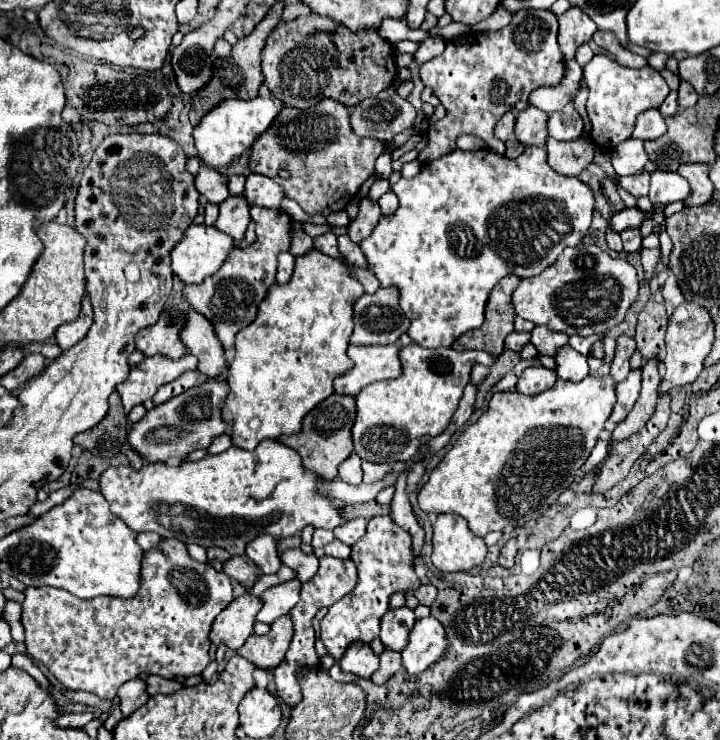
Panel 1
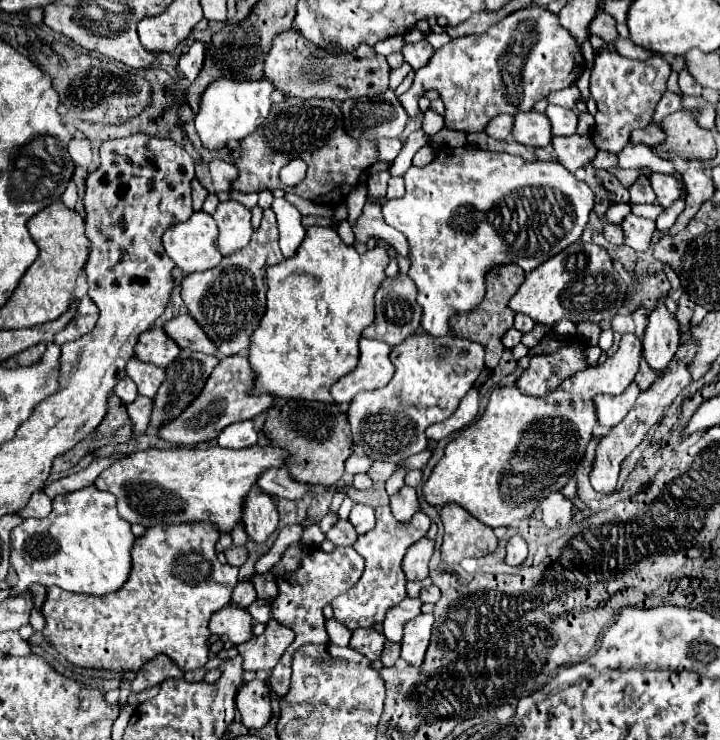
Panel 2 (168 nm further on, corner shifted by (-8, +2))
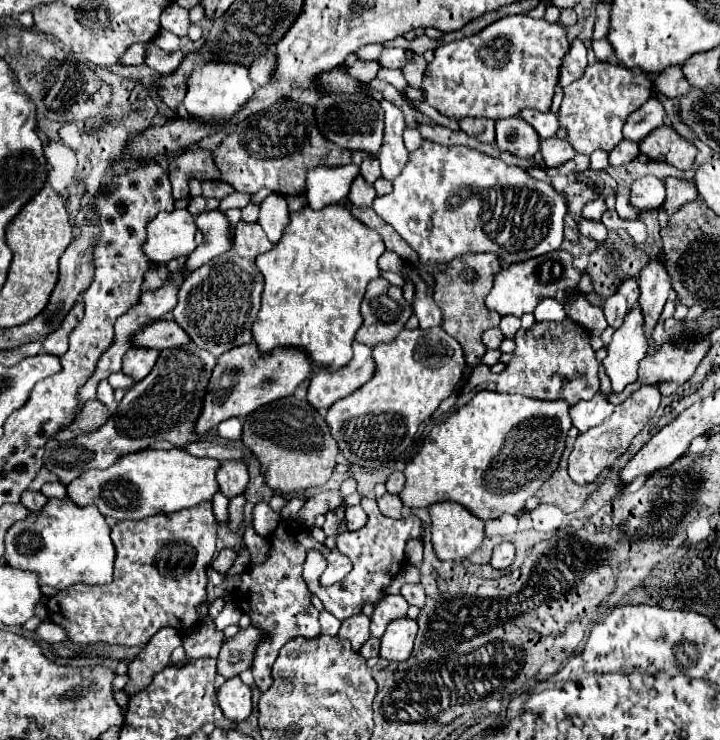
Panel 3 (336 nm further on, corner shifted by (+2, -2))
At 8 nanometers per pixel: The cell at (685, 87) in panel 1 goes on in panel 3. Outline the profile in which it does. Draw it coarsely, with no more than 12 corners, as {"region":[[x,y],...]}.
{"region":[[668,67],[656,87],[670,99],[690,91],[680,67]]}

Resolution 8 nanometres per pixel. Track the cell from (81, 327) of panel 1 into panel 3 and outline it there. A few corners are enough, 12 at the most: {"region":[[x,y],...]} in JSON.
{"region":[[82,301],[70,309],[62,325],[42,341],[48,353],[64,355],[68,335],[84,315]]}

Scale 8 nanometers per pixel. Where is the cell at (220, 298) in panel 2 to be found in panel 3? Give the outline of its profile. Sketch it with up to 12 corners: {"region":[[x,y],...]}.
{"region":[[240,219],[232,249],[184,277],[174,321],[214,357],[252,341],[270,249]]}

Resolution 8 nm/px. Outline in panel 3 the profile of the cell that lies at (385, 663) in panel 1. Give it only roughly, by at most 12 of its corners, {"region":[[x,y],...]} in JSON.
{"region":[[370,637],[360,649],[364,659],[380,655],[380,641]]}

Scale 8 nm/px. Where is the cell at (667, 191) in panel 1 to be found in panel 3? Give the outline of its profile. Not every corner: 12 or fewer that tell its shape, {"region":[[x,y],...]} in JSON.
{"region":[[652,175],[630,187],[632,205],[658,209],[666,197],[664,183]]}

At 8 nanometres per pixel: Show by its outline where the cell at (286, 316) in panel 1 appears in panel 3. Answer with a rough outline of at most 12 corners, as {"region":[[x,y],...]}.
{"region":[[342,205],[292,213],[252,339],[352,359],[380,235]]}

